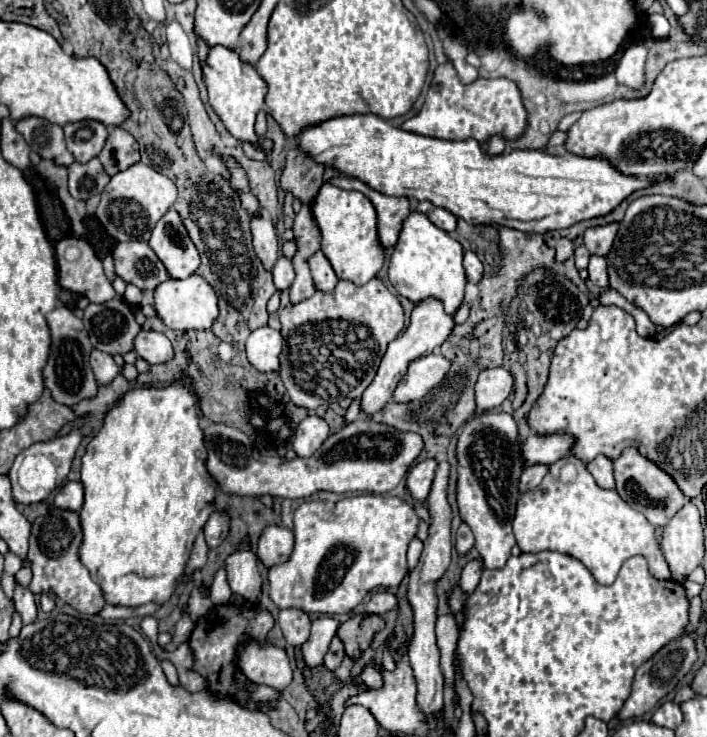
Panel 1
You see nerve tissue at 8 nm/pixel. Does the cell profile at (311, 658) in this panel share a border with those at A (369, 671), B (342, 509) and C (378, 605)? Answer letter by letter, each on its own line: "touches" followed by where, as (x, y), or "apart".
A: apart
B: touches (327, 614)
C: apart

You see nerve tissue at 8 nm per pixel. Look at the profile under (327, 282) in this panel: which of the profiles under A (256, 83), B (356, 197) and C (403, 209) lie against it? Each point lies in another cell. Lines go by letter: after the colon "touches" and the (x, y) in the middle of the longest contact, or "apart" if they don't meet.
A: apart
B: touches (330, 263)
C: apart

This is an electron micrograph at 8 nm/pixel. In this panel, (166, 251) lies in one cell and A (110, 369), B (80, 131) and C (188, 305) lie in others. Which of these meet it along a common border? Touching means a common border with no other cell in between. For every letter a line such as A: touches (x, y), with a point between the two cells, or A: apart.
A: apart
B: apart
C: touches (182, 278)

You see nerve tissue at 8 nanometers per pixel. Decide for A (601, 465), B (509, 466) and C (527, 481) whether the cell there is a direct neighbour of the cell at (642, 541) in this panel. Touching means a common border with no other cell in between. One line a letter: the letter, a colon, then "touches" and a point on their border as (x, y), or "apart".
A: touches (595, 480)
B: touches (513, 519)
C: touches (540, 484)

